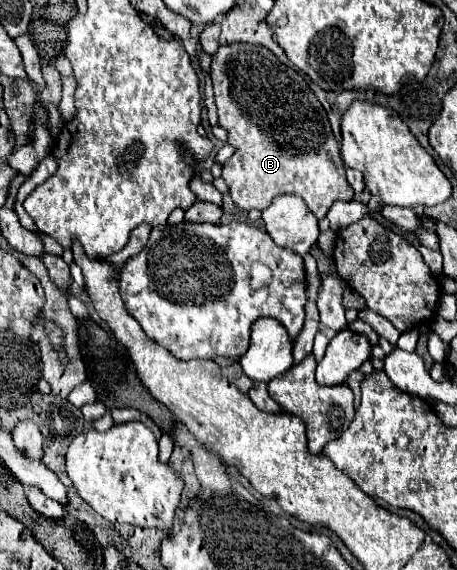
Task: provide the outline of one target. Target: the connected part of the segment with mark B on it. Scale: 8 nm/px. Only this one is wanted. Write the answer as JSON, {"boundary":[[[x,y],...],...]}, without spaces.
{"boundary":[[[235,42],[233,46],[219,46],[211,58],[211,80],[219,126],[227,130],[227,144],[235,148],[233,156],[223,164],[223,180],[241,210],[265,210],[275,196],[295,194],[305,200],[317,218],[325,218],[333,202],[353,200],[353,188],[345,178],[339,144],[331,132],[327,114],[299,72],[279,62],[265,46]]]}

